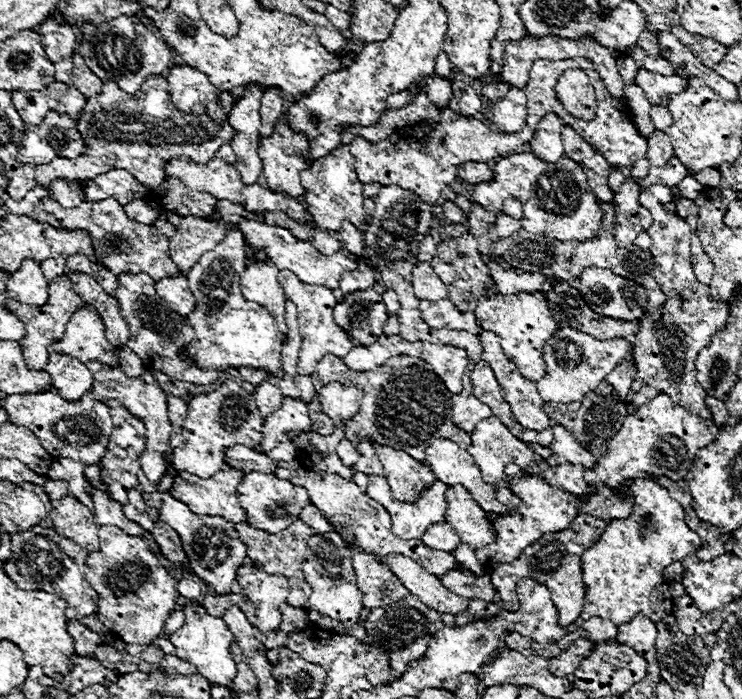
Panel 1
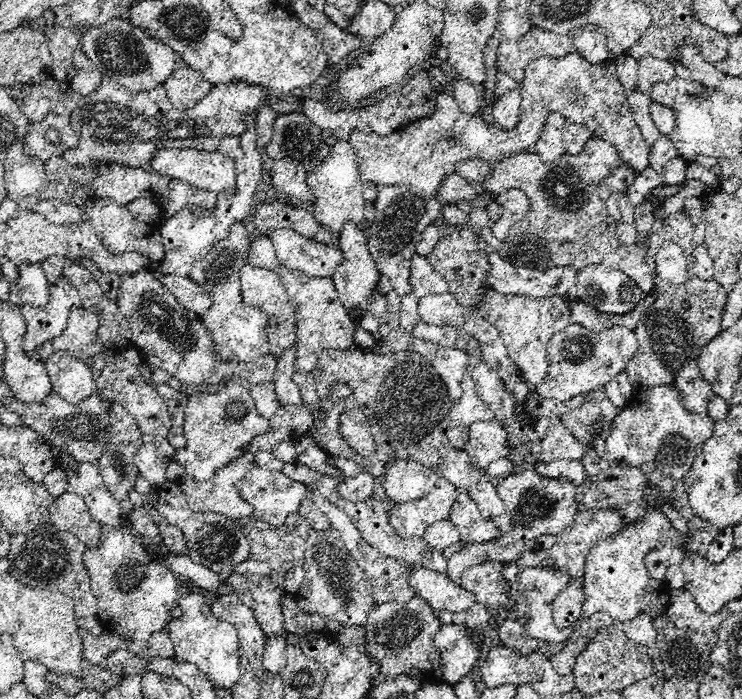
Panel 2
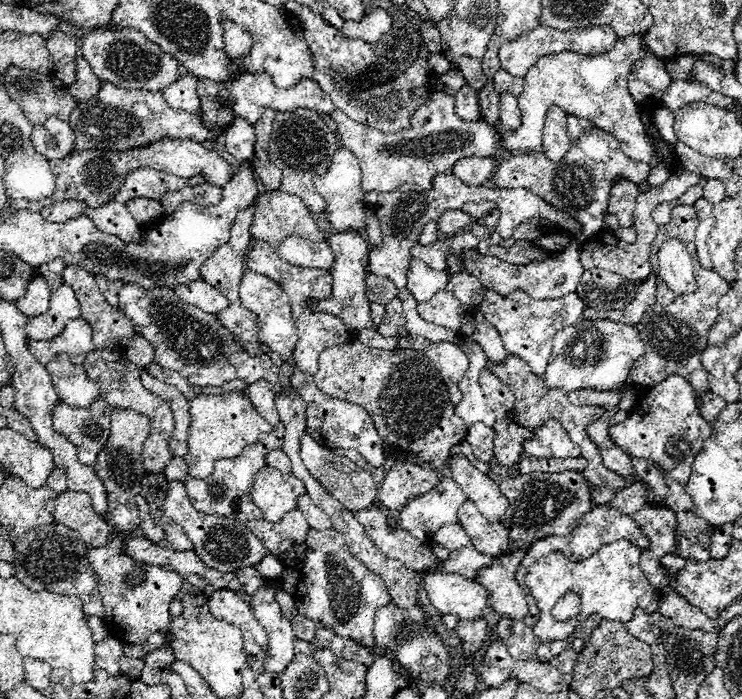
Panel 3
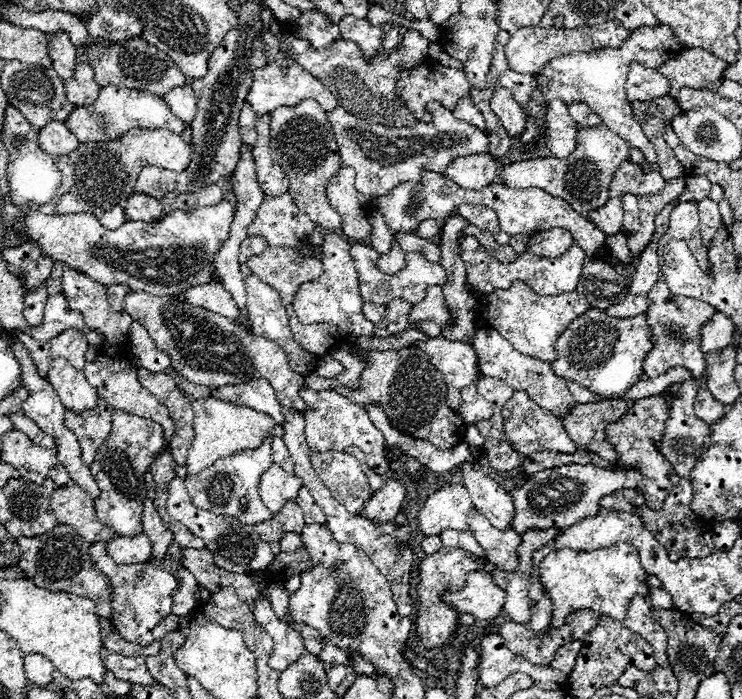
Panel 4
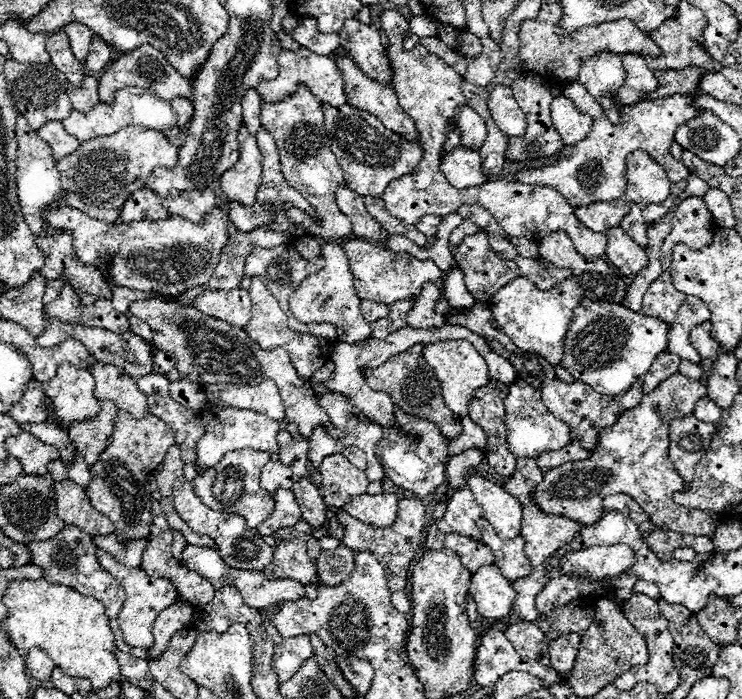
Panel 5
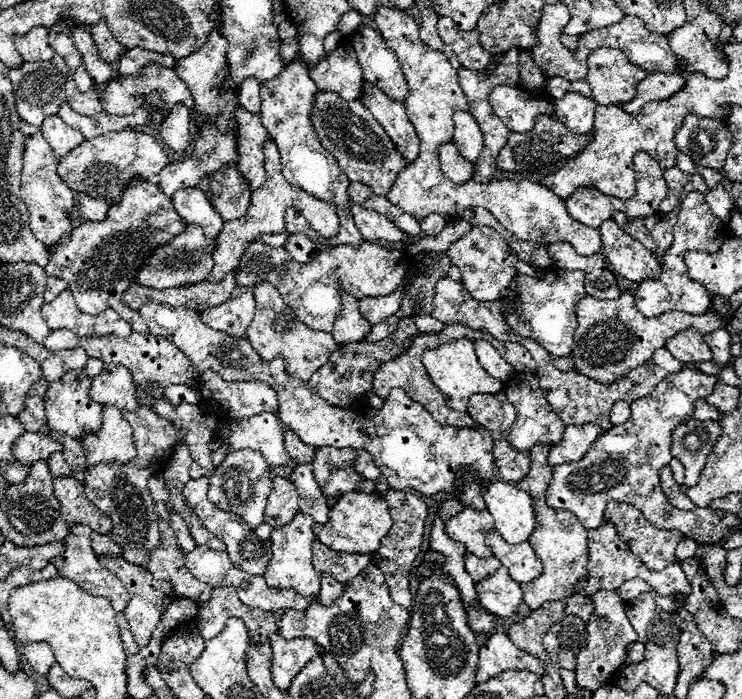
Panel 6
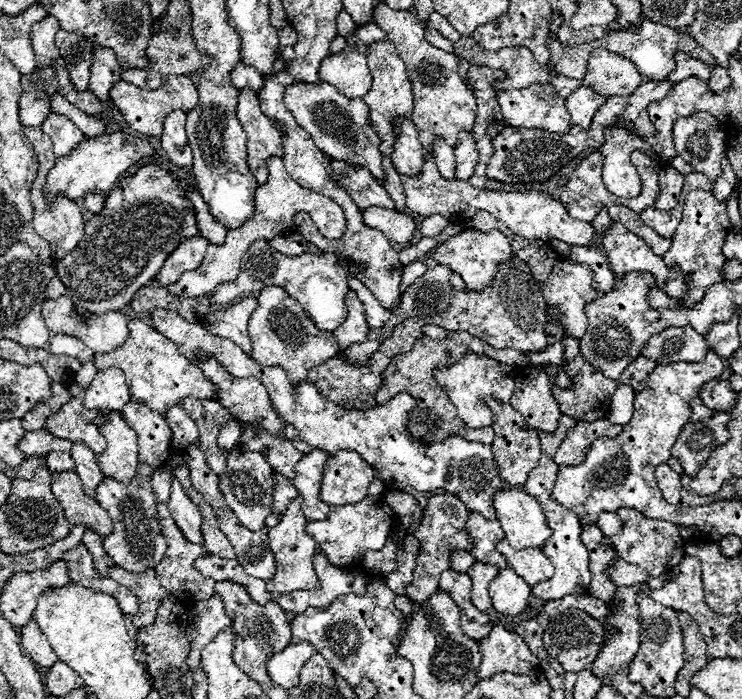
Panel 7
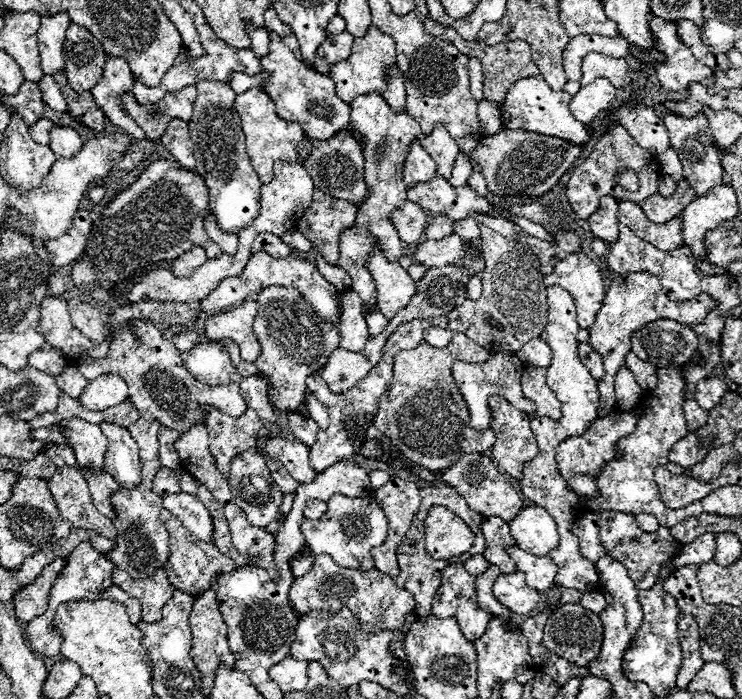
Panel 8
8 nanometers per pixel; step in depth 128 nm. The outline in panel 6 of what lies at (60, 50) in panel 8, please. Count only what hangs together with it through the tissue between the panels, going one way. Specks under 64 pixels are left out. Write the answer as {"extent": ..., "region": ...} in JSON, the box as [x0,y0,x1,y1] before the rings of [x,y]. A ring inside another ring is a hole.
{"extent":[14,26,54,62],"region":[[[38,26],[24,36],[16,36],[14,42],[24,62],[40,62],[40,60],[54,58],[54,50],[48,46],[48,34],[50,34],[50,28]]]}

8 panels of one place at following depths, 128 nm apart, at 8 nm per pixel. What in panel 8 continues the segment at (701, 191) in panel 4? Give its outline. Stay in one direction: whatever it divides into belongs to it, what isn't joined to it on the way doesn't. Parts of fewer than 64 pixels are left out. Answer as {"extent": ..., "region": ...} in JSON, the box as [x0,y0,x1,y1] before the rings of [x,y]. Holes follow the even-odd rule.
{"extent":[640,180,694,224],"region":[[[682,180],[670,198],[654,194],[652,198],[646,198],[640,206],[652,222],[664,224],[674,216],[678,216],[688,206],[688,202],[692,202],[692,198],[694,198],[694,190],[688,186],[686,180]]]}

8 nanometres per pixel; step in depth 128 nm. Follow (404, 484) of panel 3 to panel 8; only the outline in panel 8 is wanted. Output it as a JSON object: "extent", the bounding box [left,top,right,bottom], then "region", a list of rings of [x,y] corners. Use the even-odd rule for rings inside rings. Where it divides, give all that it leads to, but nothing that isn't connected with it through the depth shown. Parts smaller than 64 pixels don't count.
{"extent":[302,494,388,568],"region":[[[334,494],[328,500],[328,510],[320,520],[302,522],[302,534],[306,538],[302,552],[330,554],[336,564],[344,568],[374,568],[372,548],[380,546],[388,534],[388,518],[374,498],[348,498],[344,494]]]}

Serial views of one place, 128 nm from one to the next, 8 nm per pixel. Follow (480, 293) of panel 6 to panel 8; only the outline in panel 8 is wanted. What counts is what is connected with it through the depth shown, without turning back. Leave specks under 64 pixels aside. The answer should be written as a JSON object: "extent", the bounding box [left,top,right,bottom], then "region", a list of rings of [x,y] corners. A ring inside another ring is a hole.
{"extent":[414,234,484,274],"region":[[[456,234],[442,238],[440,242],[428,242],[428,240],[420,242],[414,258],[418,264],[422,264],[426,268],[440,268],[450,262],[456,262],[456,264],[464,266],[466,274],[476,274],[476,272],[484,270],[482,256],[478,256],[474,260],[468,258],[462,250],[462,238]]]}

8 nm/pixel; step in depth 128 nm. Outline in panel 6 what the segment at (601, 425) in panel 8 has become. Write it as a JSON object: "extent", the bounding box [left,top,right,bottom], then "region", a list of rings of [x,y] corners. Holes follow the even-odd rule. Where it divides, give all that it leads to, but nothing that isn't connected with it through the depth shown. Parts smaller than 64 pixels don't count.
{"extent":[548,426,604,466],"region":[[[568,426],[564,430],[564,438],[562,442],[558,442],[550,454],[548,454],[548,464],[556,466],[556,464],[566,464],[566,462],[578,462],[580,458],[584,458],[584,454],[588,452],[590,444],[602,434],[604,430],[600,426]]]}

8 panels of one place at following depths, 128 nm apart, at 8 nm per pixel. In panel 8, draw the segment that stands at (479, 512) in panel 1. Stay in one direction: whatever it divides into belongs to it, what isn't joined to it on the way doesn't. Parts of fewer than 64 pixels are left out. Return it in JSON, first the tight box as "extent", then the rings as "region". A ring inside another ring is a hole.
{"extent":[506,546,558,592],"region":[[[510,546],[506,552],[516,562],[516,568],[526,576],[526,584],[530,588],[536,588],[538,592],[546,592],[554,588],[558,566],[548,556],[528,554],[518,546]]]}

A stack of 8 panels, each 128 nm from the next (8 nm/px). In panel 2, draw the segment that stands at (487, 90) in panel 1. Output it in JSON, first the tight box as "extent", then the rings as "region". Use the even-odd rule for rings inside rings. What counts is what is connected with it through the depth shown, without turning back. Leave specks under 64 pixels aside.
{"extent":[496,72,520,96],"region":[[[498,72],[498,74],[496,74],[496,94],[500,96],[500,94],[504,94],[504,92],[508,92],[508,90],[520,90],[520,84],[514,82],[508,74]]]}

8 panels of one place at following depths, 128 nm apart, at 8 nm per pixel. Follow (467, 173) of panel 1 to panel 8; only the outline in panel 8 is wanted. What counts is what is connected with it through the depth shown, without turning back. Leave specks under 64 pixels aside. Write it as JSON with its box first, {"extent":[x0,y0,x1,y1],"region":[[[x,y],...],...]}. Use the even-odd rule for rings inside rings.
{"extent":[420,124,460,180],"region":[[[436,124],[434,130],[420,140],[420,144],[434,158],[434,162],[438,166],[438,174],[448,180],[452,176],[452,166],[456,162],[456,156],[460,154],[460,148],[456,146],[456,142],[448,134],[448,130],[444,126]]]}

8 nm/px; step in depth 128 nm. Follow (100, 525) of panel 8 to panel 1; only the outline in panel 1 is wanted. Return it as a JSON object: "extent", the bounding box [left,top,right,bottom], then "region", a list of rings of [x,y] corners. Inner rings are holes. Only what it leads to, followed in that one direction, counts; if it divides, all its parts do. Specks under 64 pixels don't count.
{"extent":[50,494,98,552],"region":[[[70,494],[60,498],[50,512],[50,518],[58,534],[72,538],[88,552],[98,550],[98,526],[92,522],[90,510],[80,500]]]}

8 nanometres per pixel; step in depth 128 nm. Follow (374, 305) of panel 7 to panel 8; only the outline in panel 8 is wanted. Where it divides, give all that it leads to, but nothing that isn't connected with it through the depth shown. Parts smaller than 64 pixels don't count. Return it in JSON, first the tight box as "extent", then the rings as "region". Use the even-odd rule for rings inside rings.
{"extent":[314,252,388,336],"region":[[[316,252],[314,256],[316,256],[316,262],[318,262],[318,270],[320,270],[320,274],[322,274],[324,278],[328,278],[328,282],[332,282],[332,286],[344,286],[344,288],[350,286],[352,280],[350,280],[350,276],[346,274],[346,270],[328,264],[318,252]],[[376,310],[376,312],[372,312],[372,314],[366,316],[366,324],[368,324],[368,332],[370,332],[370,336],[378,336],[378,334],[382,334],[382,332],[386,330],[386,326],[388,326],[388,318],[382,316],[382,314]]]}

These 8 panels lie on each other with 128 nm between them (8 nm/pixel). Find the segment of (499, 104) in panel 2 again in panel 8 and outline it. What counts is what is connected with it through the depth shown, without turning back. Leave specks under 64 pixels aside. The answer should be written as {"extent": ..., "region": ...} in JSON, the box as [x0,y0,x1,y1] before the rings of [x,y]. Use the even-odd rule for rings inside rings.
{"extent":[502,76,590,146],"region":[[[542,76],[536,78],[522,78],[520,82],[512,84],[512,90],[508,90],[504,102],[502,102],[502,118],[504,128],[508,130],[524,130],[524,132],[536,132],[544,136],[554,136],[572,142],[574,146],[586,146],[590,142],[590,132],[586,130],[586,124],[576,122],[570,108],[570,94],[566,92],[554,92]]]}

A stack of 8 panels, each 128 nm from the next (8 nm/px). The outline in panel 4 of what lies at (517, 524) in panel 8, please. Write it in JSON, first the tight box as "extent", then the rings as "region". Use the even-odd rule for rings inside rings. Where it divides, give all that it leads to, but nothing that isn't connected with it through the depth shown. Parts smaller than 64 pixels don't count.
{"extent":[460,462,516,530],"region":[[[468,462],[460,464],[460,470],[476,510],[480,510],[480,514],[484,514],[498,530],[510,530],[516,510],[508,492],[498,482],[494,482],[492,476]]]}

